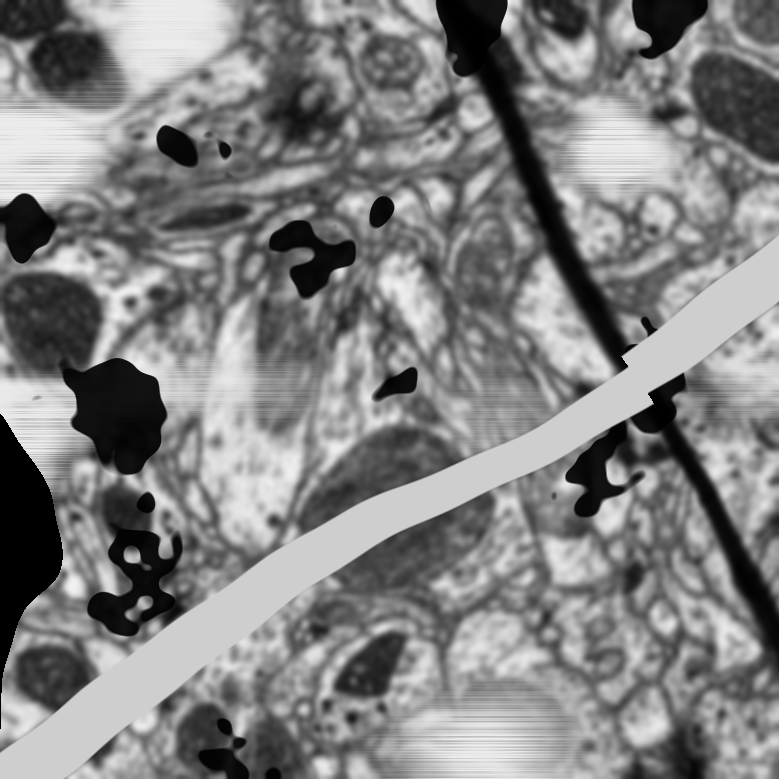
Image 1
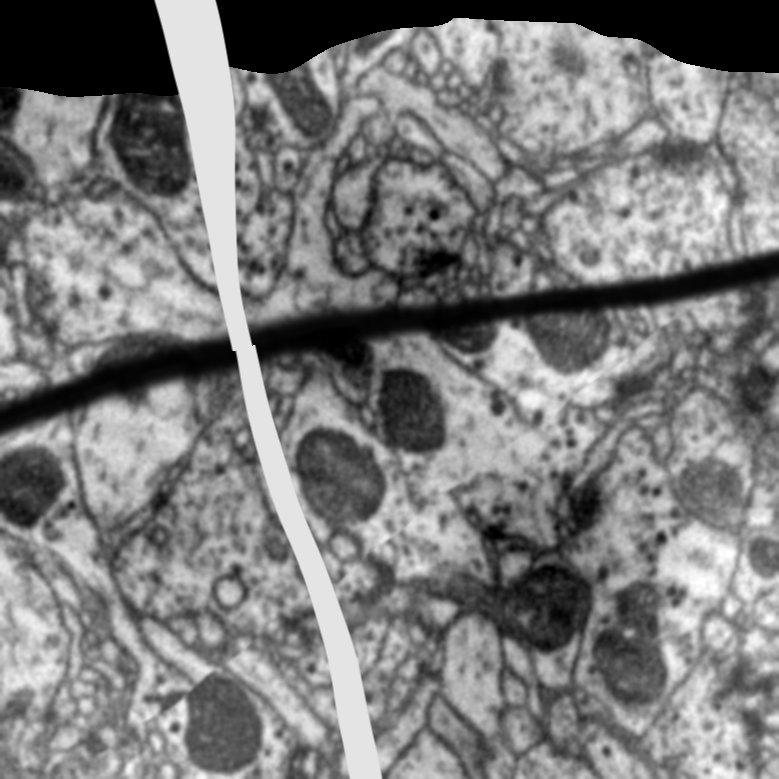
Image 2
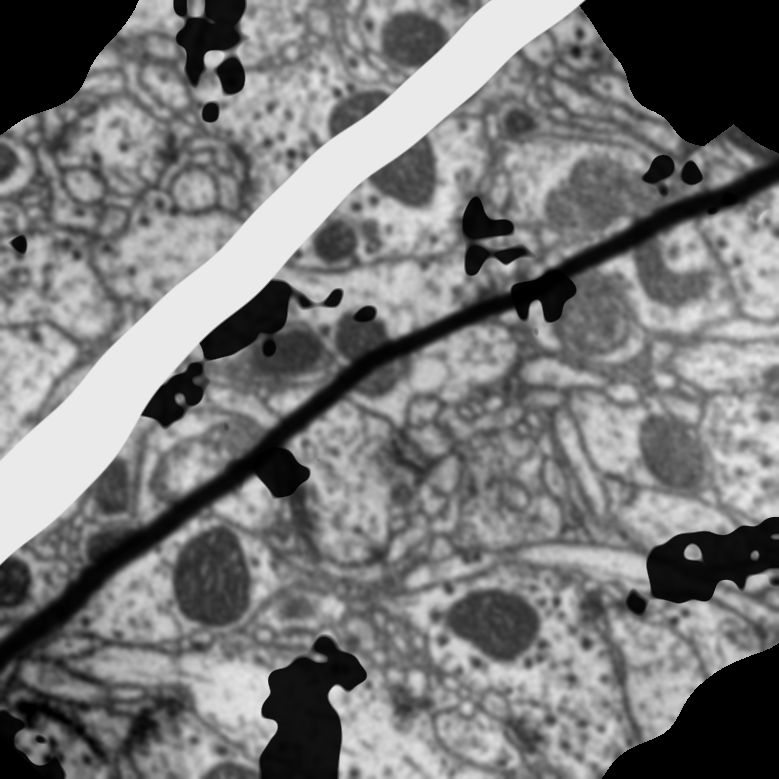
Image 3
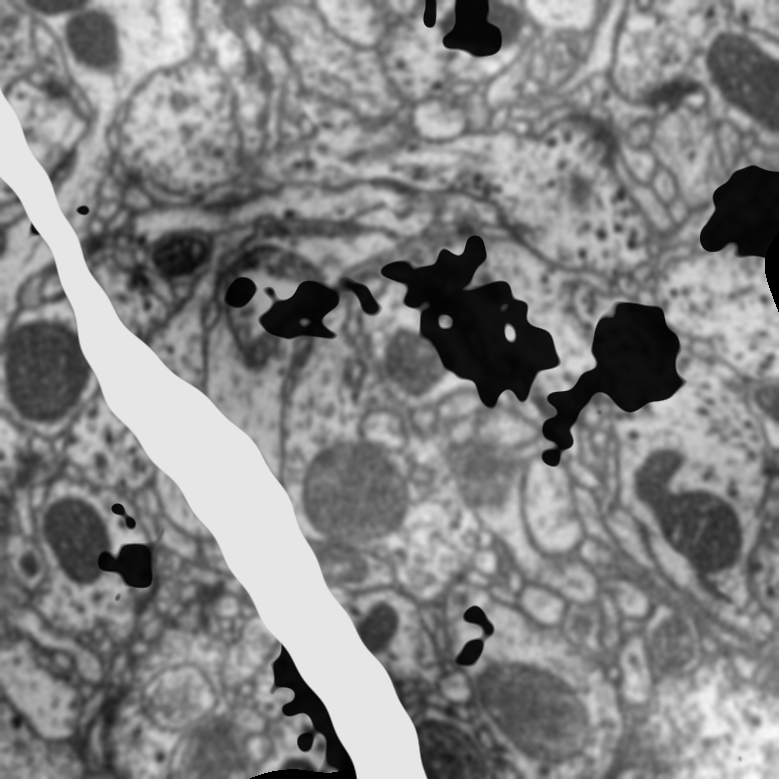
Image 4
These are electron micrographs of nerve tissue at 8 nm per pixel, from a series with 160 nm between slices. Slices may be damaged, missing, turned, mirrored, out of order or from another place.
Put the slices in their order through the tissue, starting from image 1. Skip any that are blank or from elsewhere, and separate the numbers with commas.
1, 4, 2, 3

